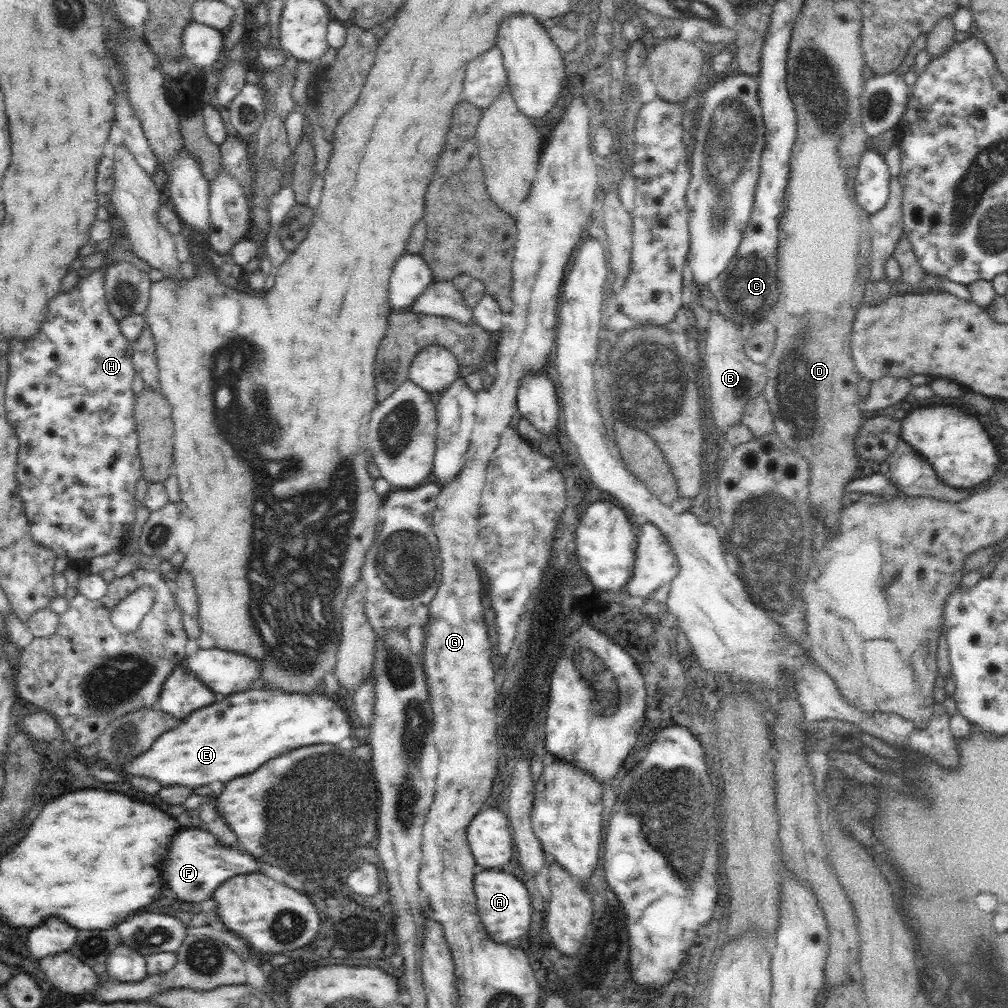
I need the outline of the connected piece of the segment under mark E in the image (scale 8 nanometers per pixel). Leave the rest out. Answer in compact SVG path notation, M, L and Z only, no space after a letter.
M255 685L256 690L236 692L222 701L214 701L208 706L195 710L188 718L179 721L170 731L164 732L156 742L144 753L138 755L126 770L134 776L147 776L160 780L162 786L184 785L195 789L210 784L214 780L227 783L232 778L250 774L258 770L264 763L282 752L310 746L310 744L338 744L342 740L350 740L350 717L326 693L298 694L298 692L280 692L280 690Z

